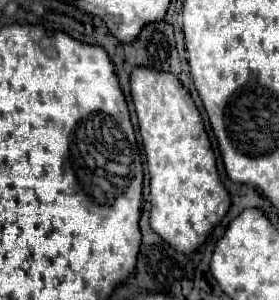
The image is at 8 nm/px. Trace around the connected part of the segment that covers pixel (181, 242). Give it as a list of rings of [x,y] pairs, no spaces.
[[[147,67],[133,69],[131,97],[149,167],[151,229],[177,251],[191,253],[207,239],[211,229],[223,219],[231,205],[229,193],[219,181],[215,155],[203,129],[201,115],[189,91],[169,71],[155,71]]]

